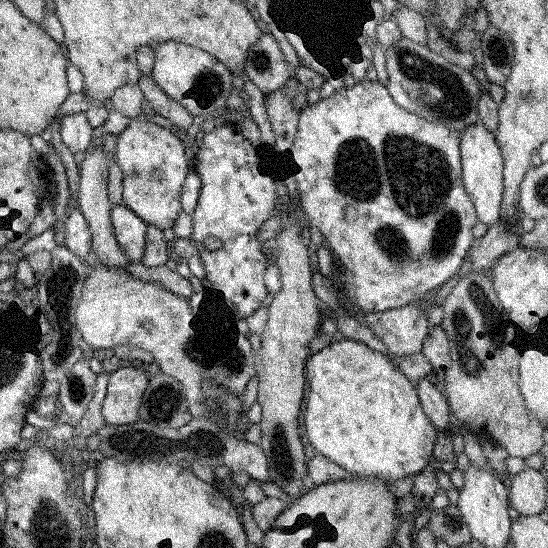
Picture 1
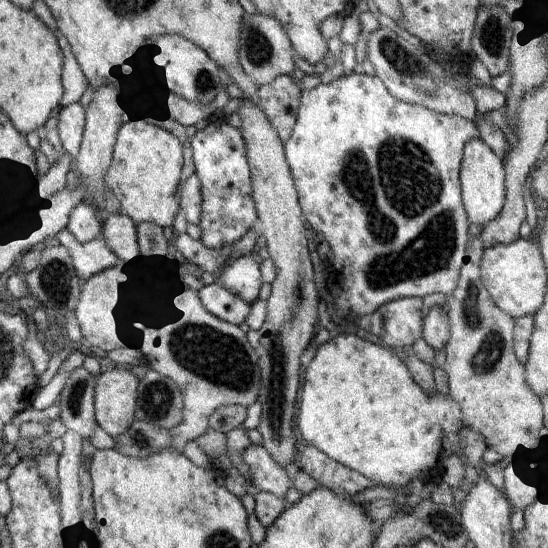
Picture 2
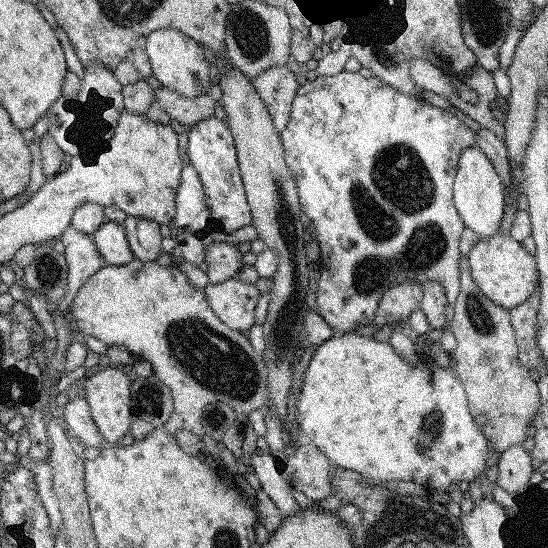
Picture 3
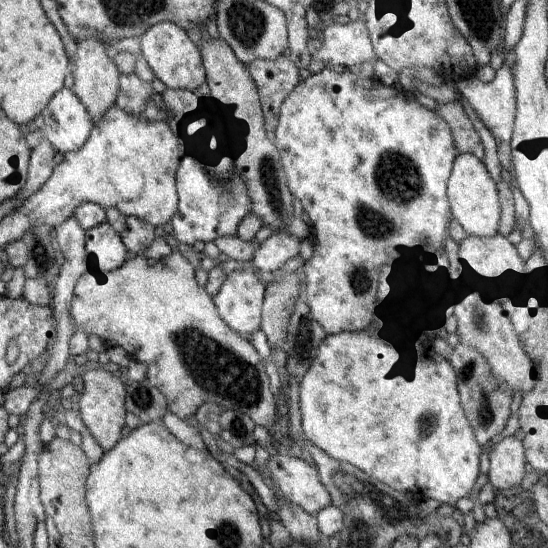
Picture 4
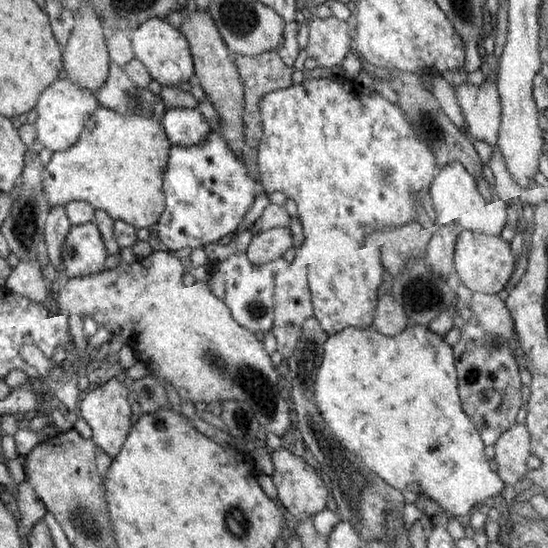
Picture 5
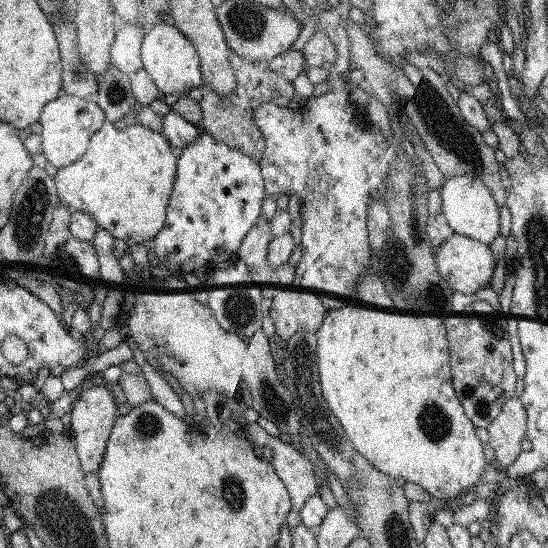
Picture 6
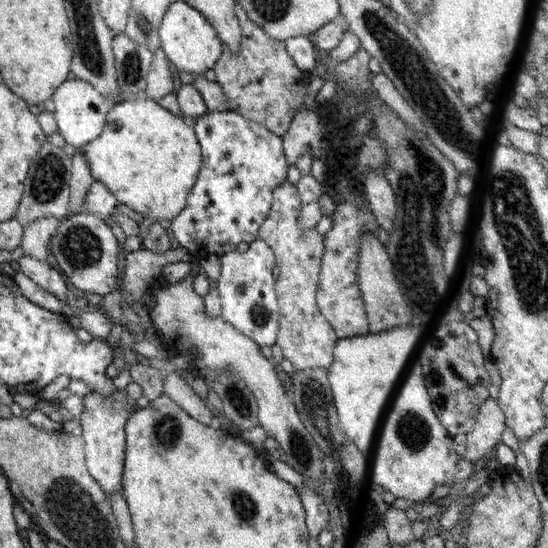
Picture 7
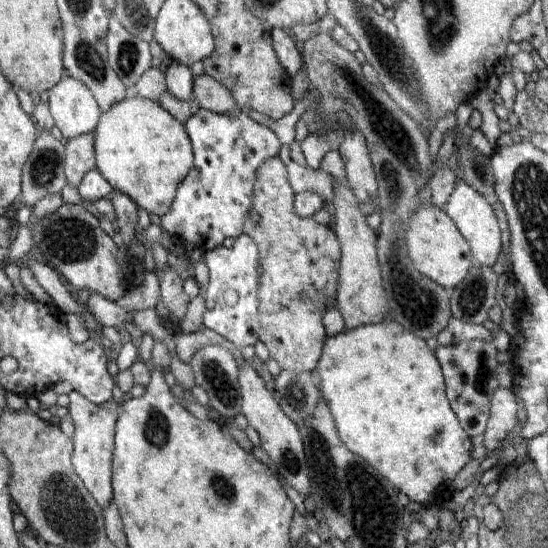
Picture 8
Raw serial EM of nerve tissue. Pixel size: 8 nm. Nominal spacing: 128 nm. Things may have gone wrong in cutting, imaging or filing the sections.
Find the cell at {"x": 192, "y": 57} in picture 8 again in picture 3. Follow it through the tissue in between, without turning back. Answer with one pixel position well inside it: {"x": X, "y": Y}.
{"x": 178, "y": 63}

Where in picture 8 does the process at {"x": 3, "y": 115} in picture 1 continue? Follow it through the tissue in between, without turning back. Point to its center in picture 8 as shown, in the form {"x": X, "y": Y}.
{"x": 17, "y": 15}

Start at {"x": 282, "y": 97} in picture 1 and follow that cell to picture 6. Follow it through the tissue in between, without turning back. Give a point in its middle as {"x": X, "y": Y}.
{"x": 231, "y": 121}

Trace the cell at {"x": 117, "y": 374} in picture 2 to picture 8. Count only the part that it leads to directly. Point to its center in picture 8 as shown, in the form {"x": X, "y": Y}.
{"x": 94, "y": 437}

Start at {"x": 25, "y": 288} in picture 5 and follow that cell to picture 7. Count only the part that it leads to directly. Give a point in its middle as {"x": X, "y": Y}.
{"x": 35, "y": 242}

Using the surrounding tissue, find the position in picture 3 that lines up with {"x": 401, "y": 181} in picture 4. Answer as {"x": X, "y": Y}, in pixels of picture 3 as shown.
{"x": 401, "y": 181}

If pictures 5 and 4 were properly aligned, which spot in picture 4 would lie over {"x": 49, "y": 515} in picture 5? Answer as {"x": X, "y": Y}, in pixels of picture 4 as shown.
{"x": 40, "y": 517}

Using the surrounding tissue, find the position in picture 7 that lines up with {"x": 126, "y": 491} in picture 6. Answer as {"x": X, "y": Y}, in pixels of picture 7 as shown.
{"x": 146, "y": 494}

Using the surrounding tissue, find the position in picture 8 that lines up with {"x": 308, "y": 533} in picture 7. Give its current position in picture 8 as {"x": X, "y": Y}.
{"x": 286, "y": 527}

